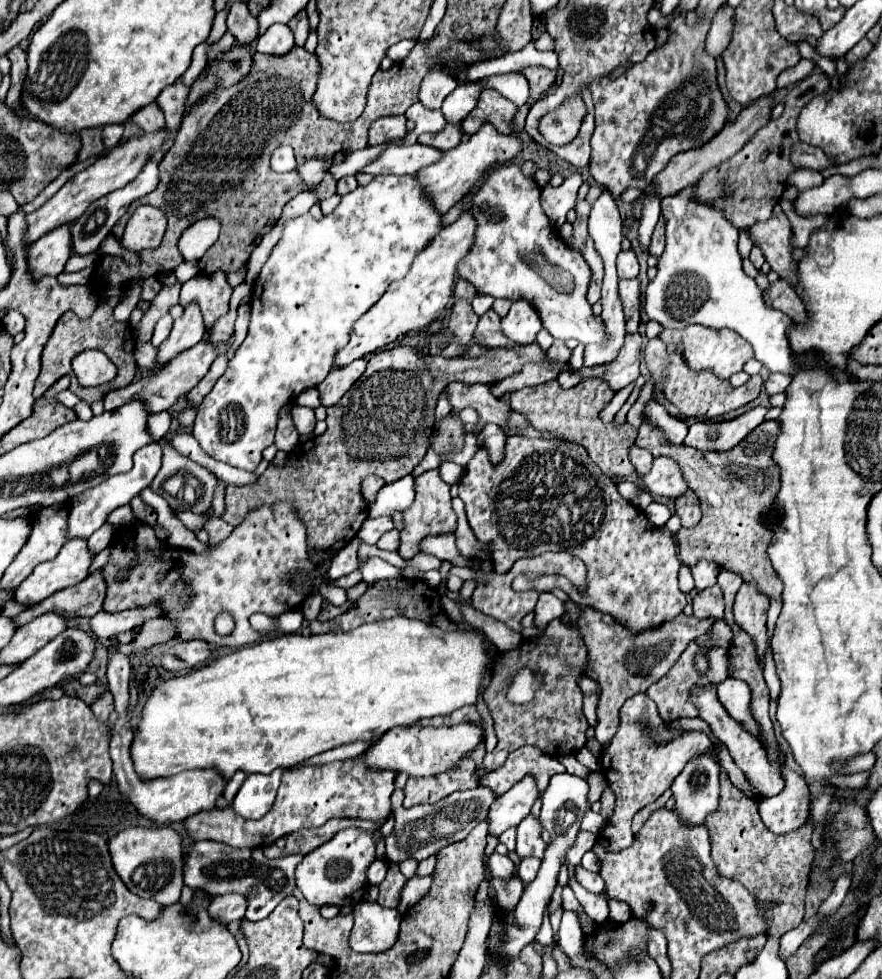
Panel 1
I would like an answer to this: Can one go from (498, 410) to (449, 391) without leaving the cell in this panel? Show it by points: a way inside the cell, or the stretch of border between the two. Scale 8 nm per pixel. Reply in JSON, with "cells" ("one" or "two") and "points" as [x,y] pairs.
{"cells":"one","points":[[495,405]]}

